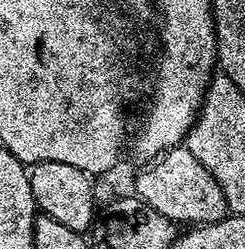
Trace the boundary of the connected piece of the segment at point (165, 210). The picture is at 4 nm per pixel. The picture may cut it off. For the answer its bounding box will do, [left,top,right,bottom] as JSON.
[133,146,229,226]

